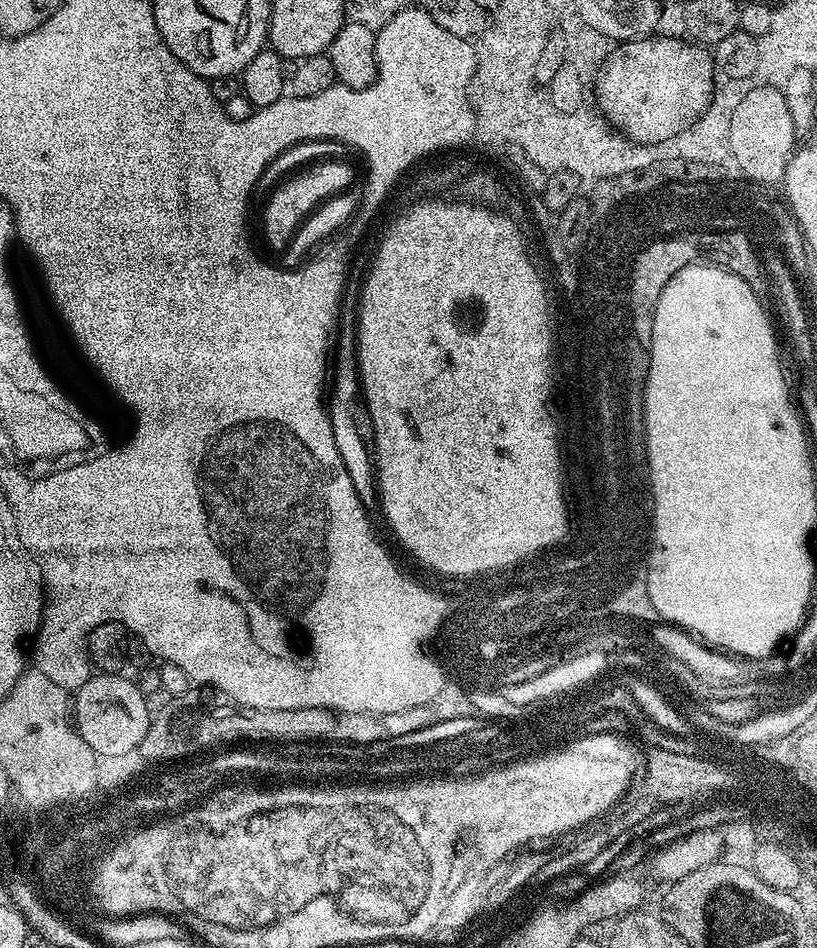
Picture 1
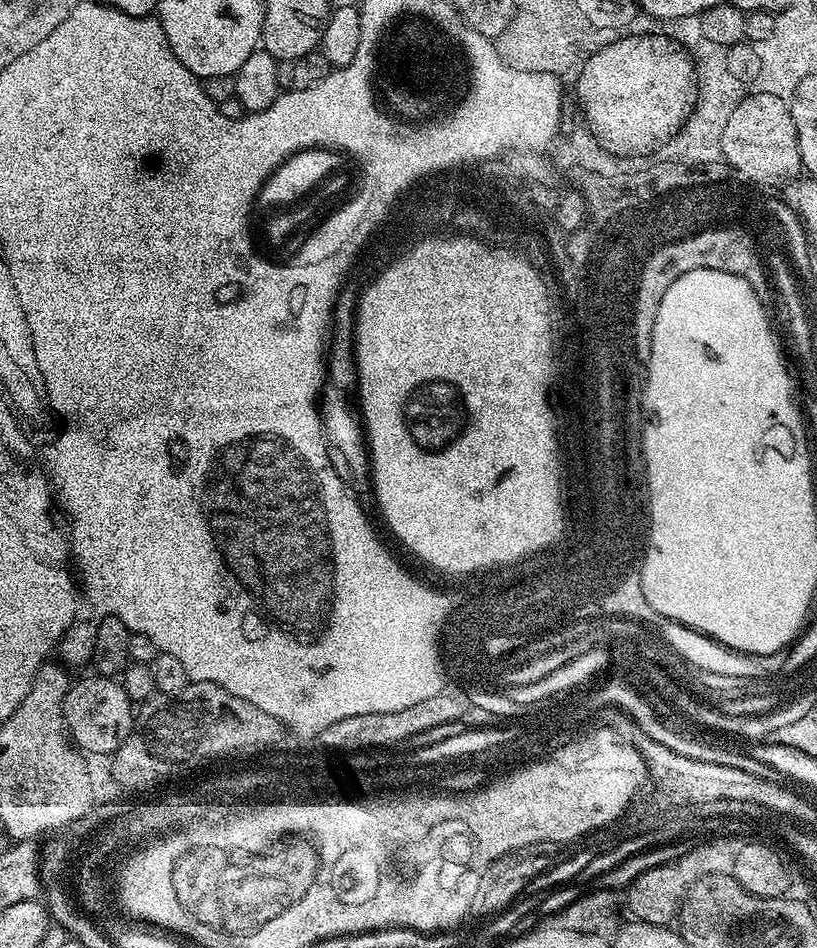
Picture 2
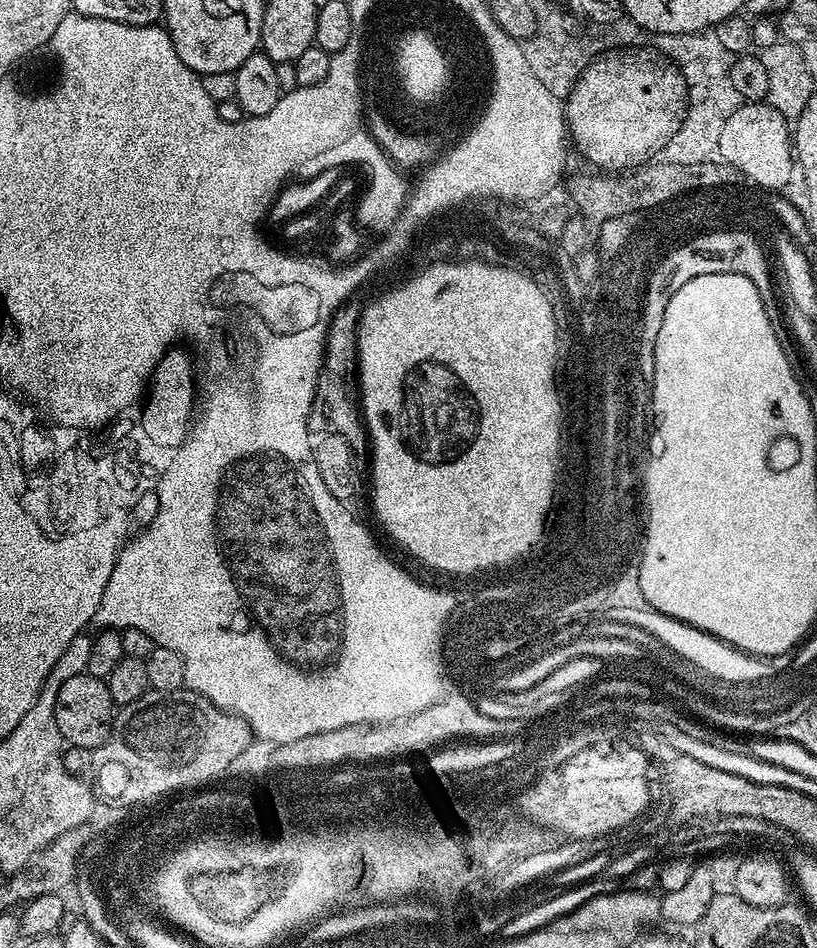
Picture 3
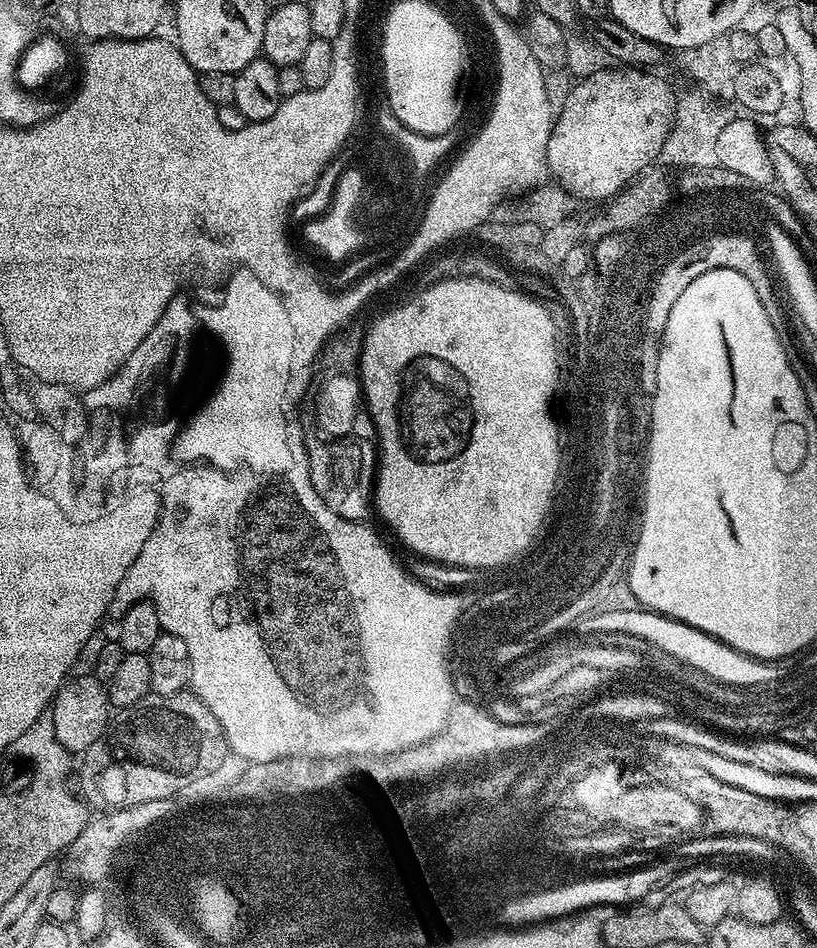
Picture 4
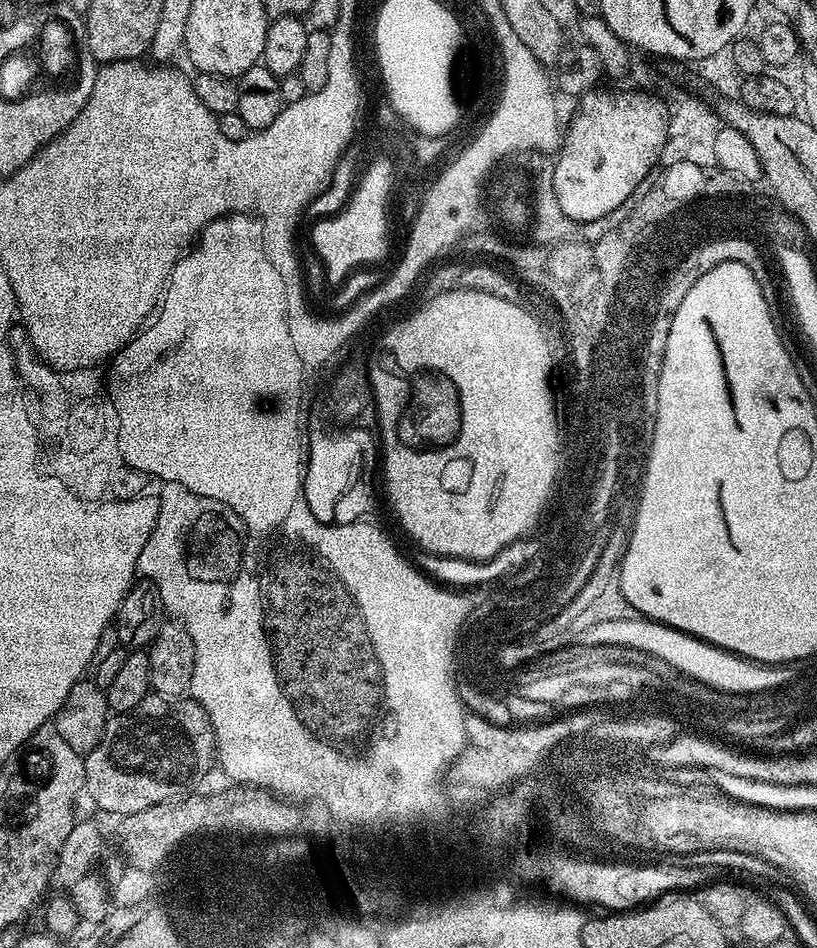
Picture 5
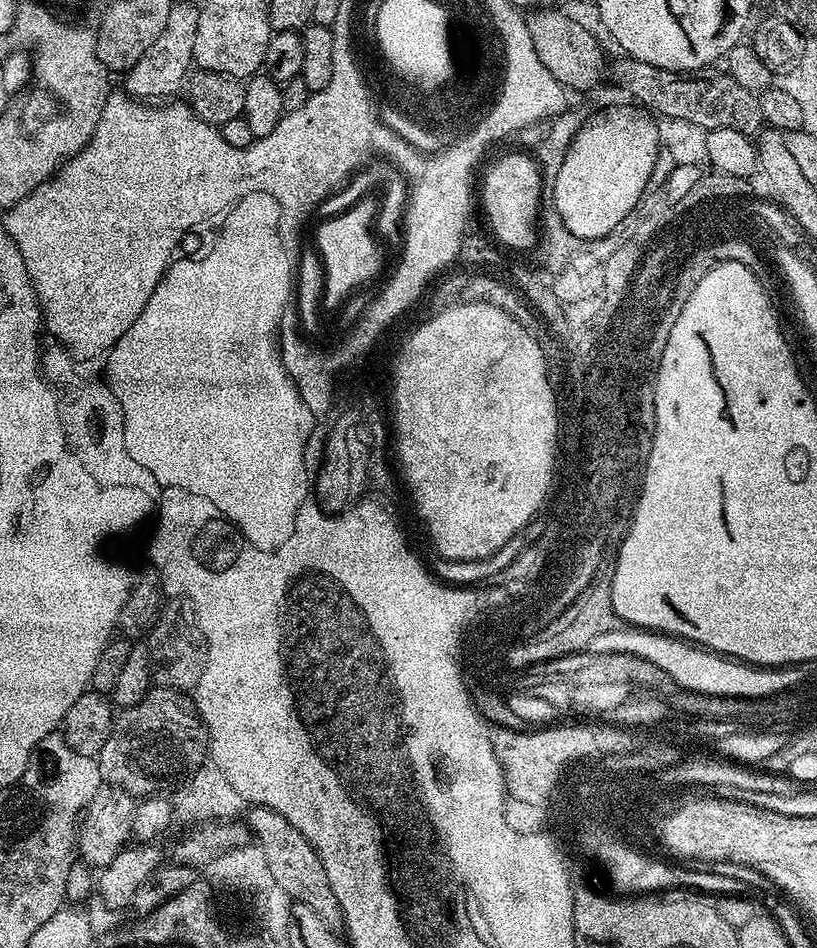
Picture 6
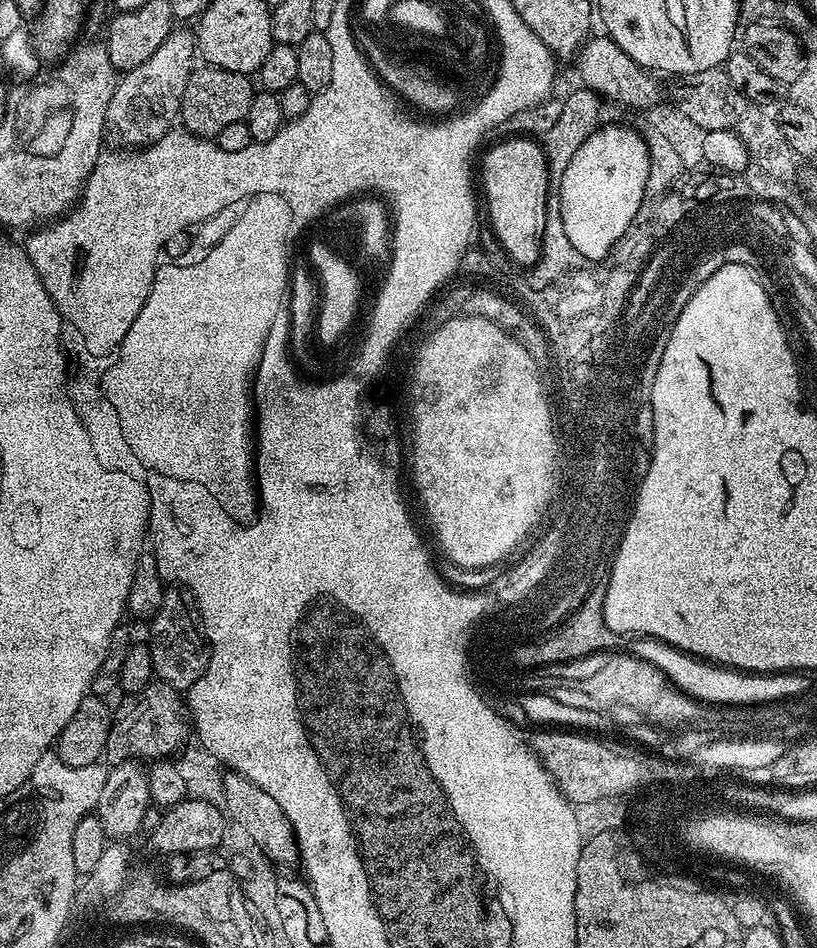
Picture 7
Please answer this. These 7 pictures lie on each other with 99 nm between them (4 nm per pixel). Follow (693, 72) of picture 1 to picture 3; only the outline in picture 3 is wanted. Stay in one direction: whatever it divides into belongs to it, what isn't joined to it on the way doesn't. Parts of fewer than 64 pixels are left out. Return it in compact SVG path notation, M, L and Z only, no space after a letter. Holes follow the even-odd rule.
M648 46L627 47L596 56L580 84L571 90L571 108L567 111L571 116L576 139L597 163L619 166L639 162L655 152L656 148L660 148L660 145L668 140L668 136L675 132L683 107L688 104L688 99L684 97L683 85L683 74L675 63Z

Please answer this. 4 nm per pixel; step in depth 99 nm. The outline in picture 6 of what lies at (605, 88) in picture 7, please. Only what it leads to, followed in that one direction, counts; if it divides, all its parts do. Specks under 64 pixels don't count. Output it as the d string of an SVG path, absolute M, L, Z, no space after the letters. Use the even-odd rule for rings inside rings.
M537 7L527 13L530 38L534 38L534 47L540 48L540 56L544 56L544 64L552 68L561 80L573 84L573 93L578 93L580 86L597 88L606 76L606 52L593 34L585 31L585 27L570 19L567 11L554 12L550 8Z

